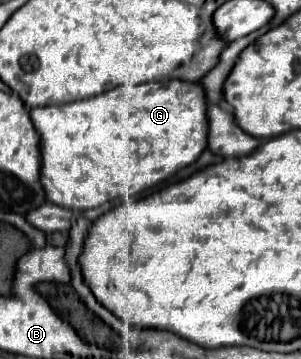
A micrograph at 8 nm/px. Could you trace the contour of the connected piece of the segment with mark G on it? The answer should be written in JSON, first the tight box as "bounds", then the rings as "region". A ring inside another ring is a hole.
{"bounds":[28,81,206,209],"region":[[[154,81],[142,85],[120,85],[96,97],[64,105],[28,109],[40,135],[40,185],[46,199],[66,209],[94,209],[118,197],[134,197],[178,169],[194,163],[206,149],[206,95],[200,83]]]}

